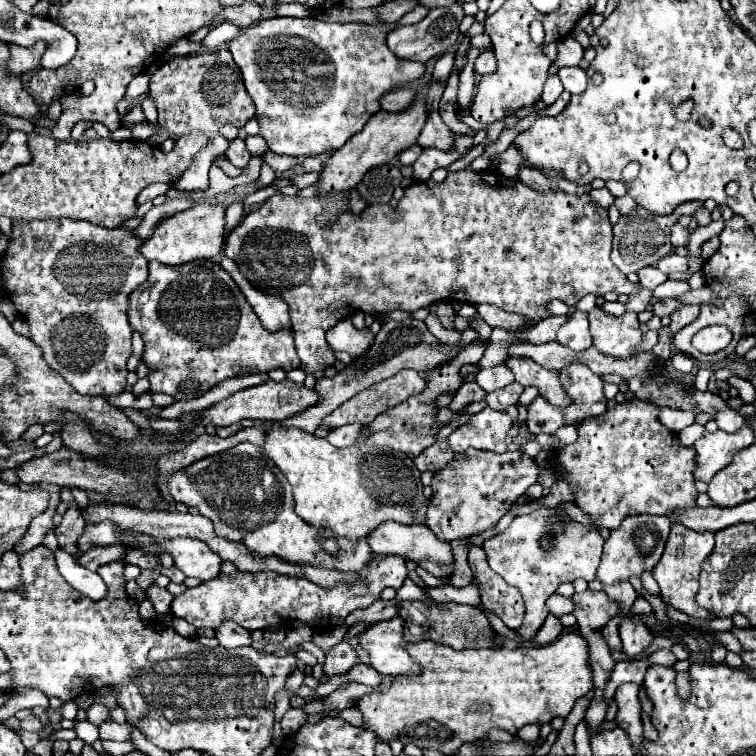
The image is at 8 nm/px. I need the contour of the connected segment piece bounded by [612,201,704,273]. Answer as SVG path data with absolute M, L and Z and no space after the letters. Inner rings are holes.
M691 201L679 205L670 215L654 215L646 211L644 207L636 207L630 215L622 215L618 223L614 225L614 247L612 247L612 261L622 273L632 273L636 271L636 261L640 265L640 259L652 259L654 265L672 253L672 243L670 242L670 227L677 223L678 219L685 213L693 216L698 207L702 207L704 202ZM672 217L672 219L670 219ZM666 253L666 255L664 255ZM658 259L658 261L656 261Z

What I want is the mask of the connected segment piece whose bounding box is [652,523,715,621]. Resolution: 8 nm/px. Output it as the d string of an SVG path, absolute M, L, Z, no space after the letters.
M674 523L672 531L670 531L670 539L662 553L662 559L652 569L652 575L658 581L660 591L662 591L662 599L678 611L700 621L712 621L715 618L706 609L700 608L694 598L698 591L696 581L699 579L700 565L712 553L712 549L714 549L714 533L696 533L680 523Z

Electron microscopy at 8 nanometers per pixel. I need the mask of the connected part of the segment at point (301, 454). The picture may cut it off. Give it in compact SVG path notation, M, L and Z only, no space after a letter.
M276 421L264 423L266 439L260 447L292 485L296 513L312 523L324 525L348 539L366 539L372 527L392 519L406 525L424 523L428 499L422 493L420 471L412 459L400 451L376 445L334 447L298 427L286 427Z

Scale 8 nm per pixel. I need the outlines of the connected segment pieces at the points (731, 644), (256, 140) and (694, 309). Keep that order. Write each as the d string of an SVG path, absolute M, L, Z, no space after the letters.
M714 632L714 638L719 643L722 643L729 651L735 653L742 652L742 647L739 641L731 632Z
M260 135L246 137L246 149L248 149L250 155L264 155L264 153L268 153L268 145L264 143L264 139L260 139Z
M684 305L684 307L676 309L676 311L670 315L670 325L668 325L668 329L670 329L672 333L680 331L682 327L690 325L690 323L696 319L696 313L698 313L698 311L700 311L698 305Z

